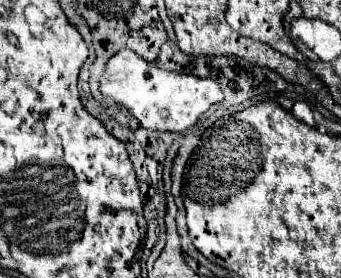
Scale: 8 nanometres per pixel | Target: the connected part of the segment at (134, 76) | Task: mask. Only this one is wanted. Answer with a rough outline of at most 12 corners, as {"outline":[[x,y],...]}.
{"outline":[[112,55],[100,93],[144,129],[182,133],[224,99],[214,79]]}

